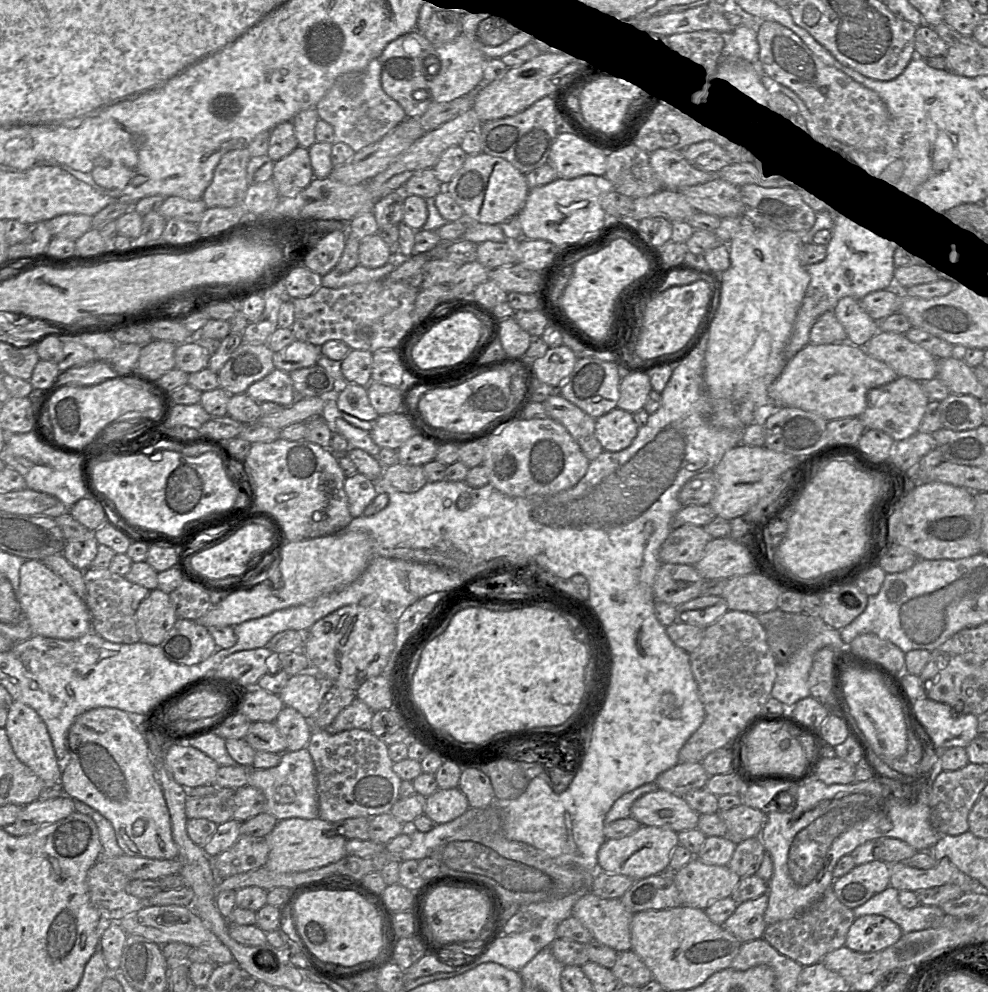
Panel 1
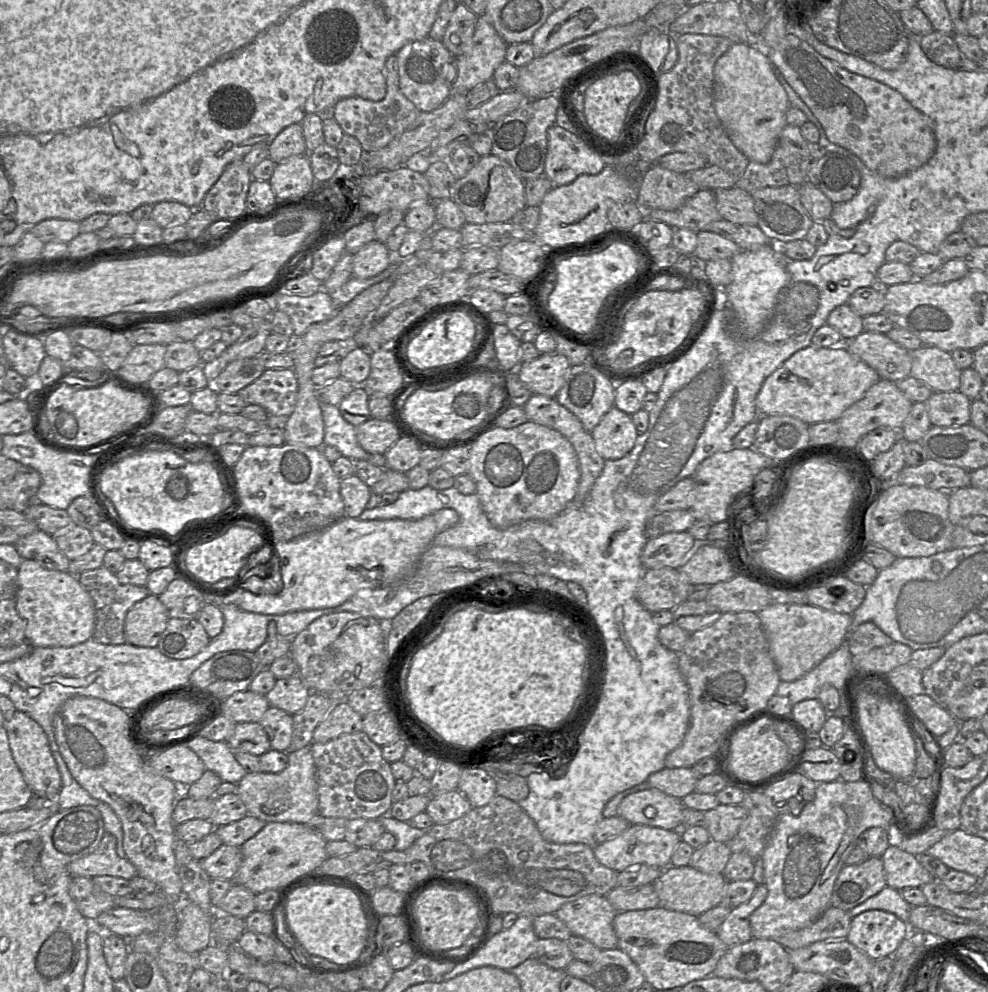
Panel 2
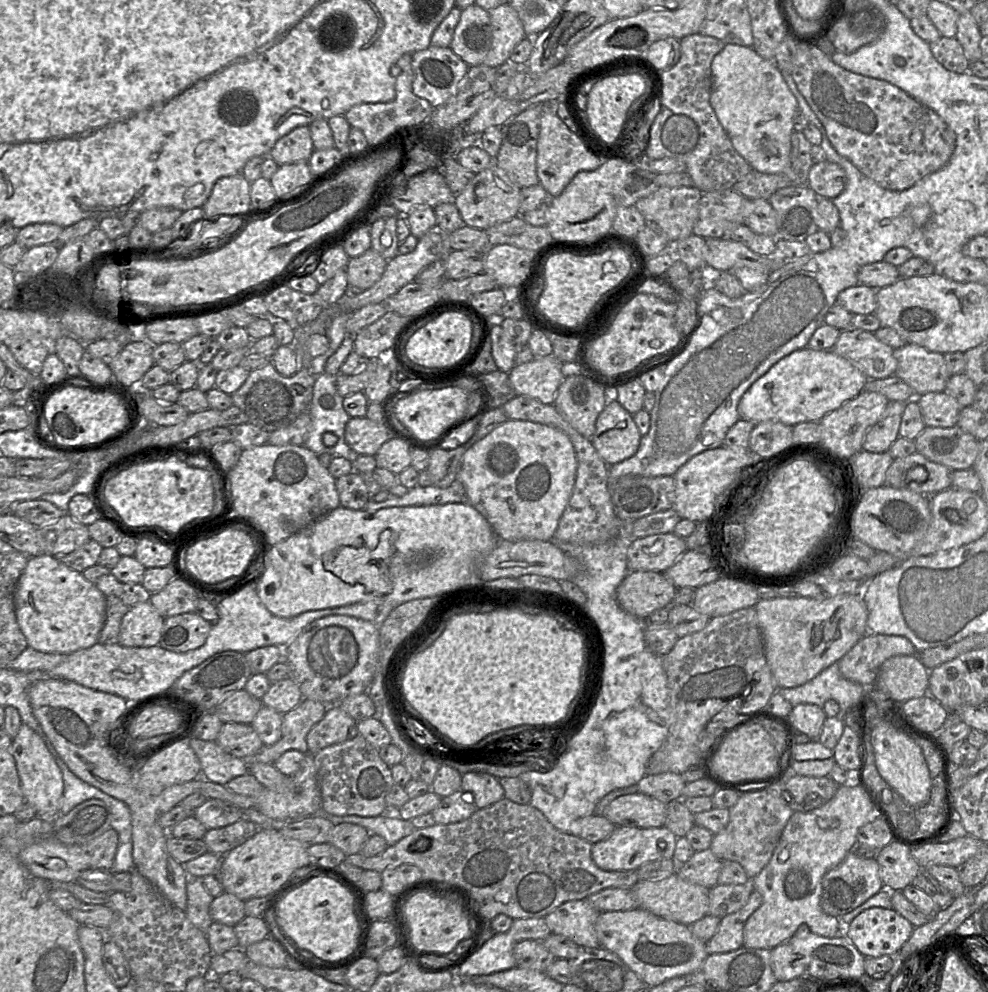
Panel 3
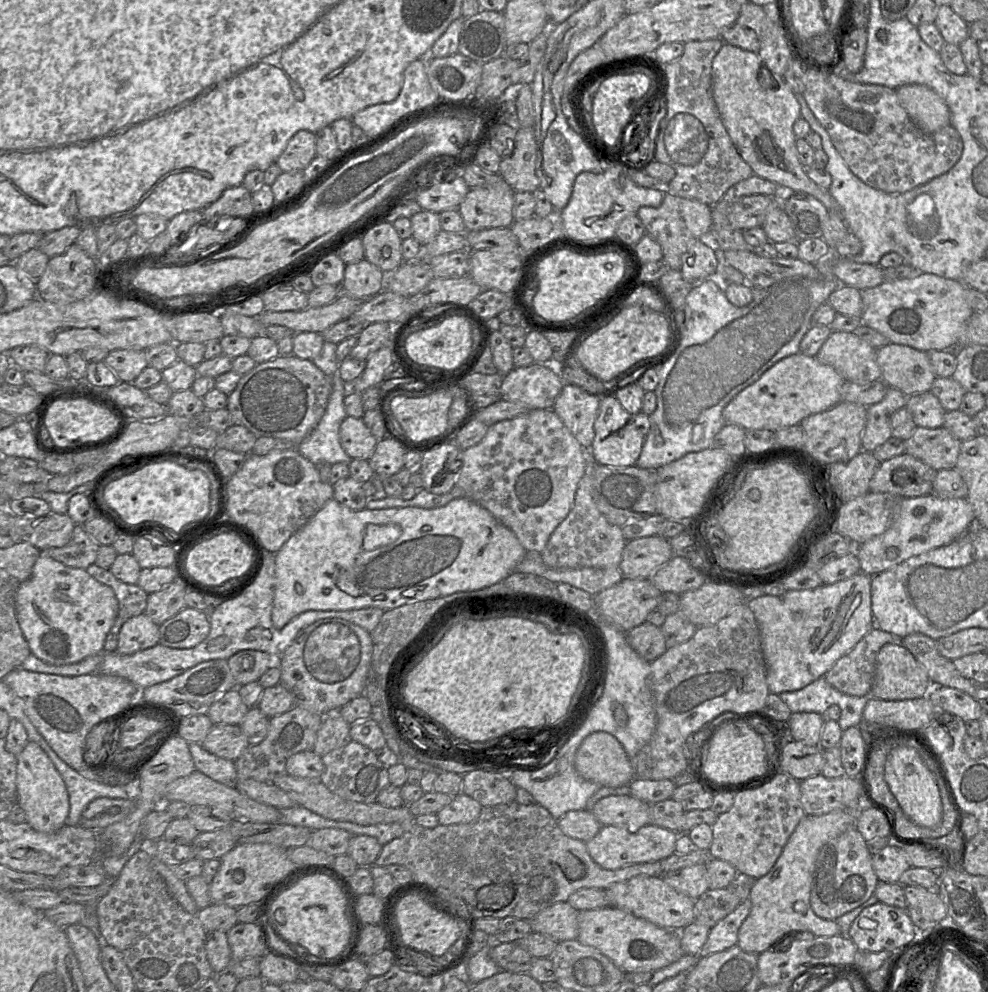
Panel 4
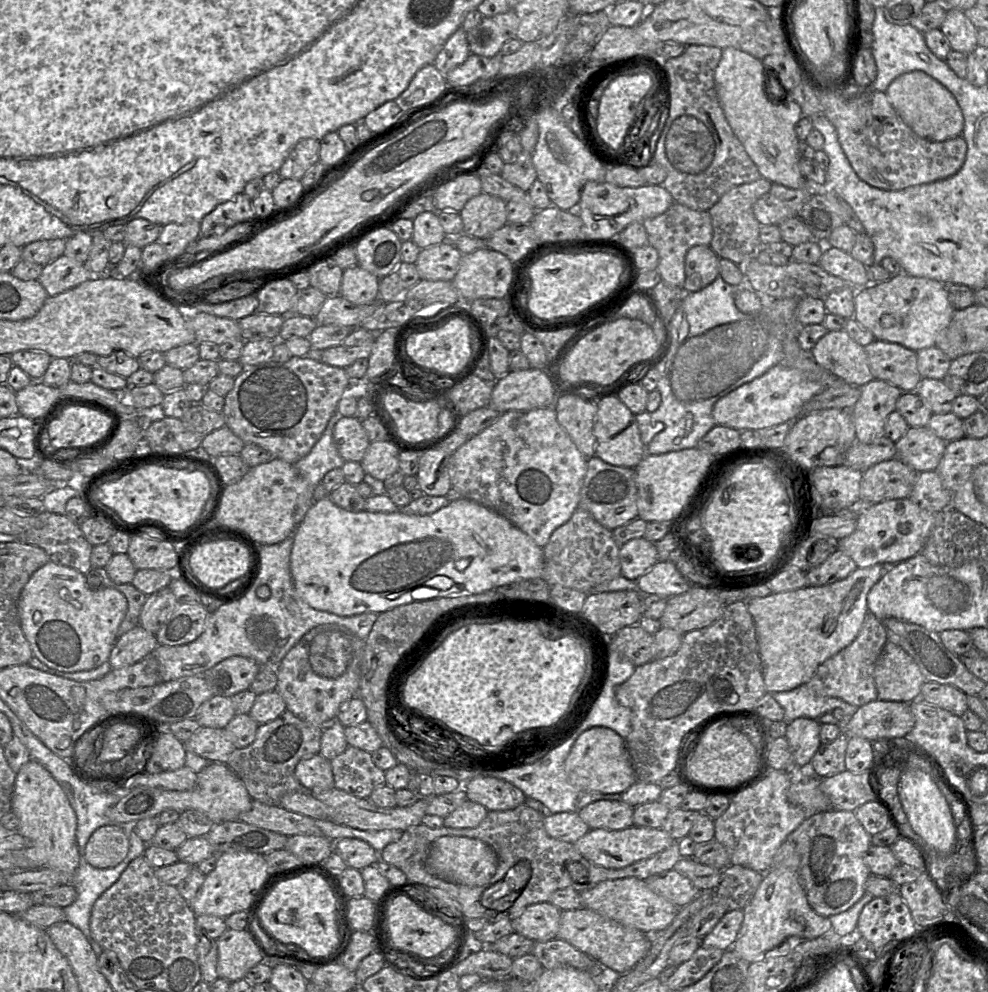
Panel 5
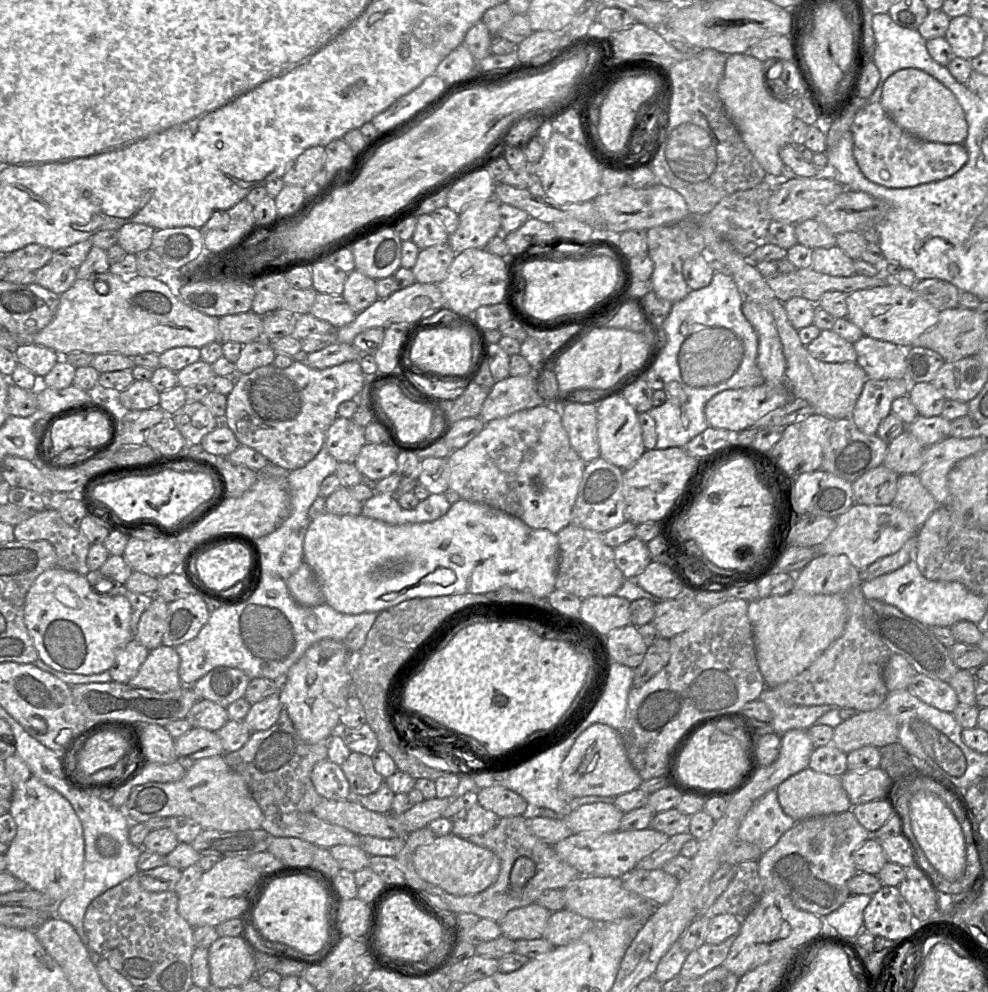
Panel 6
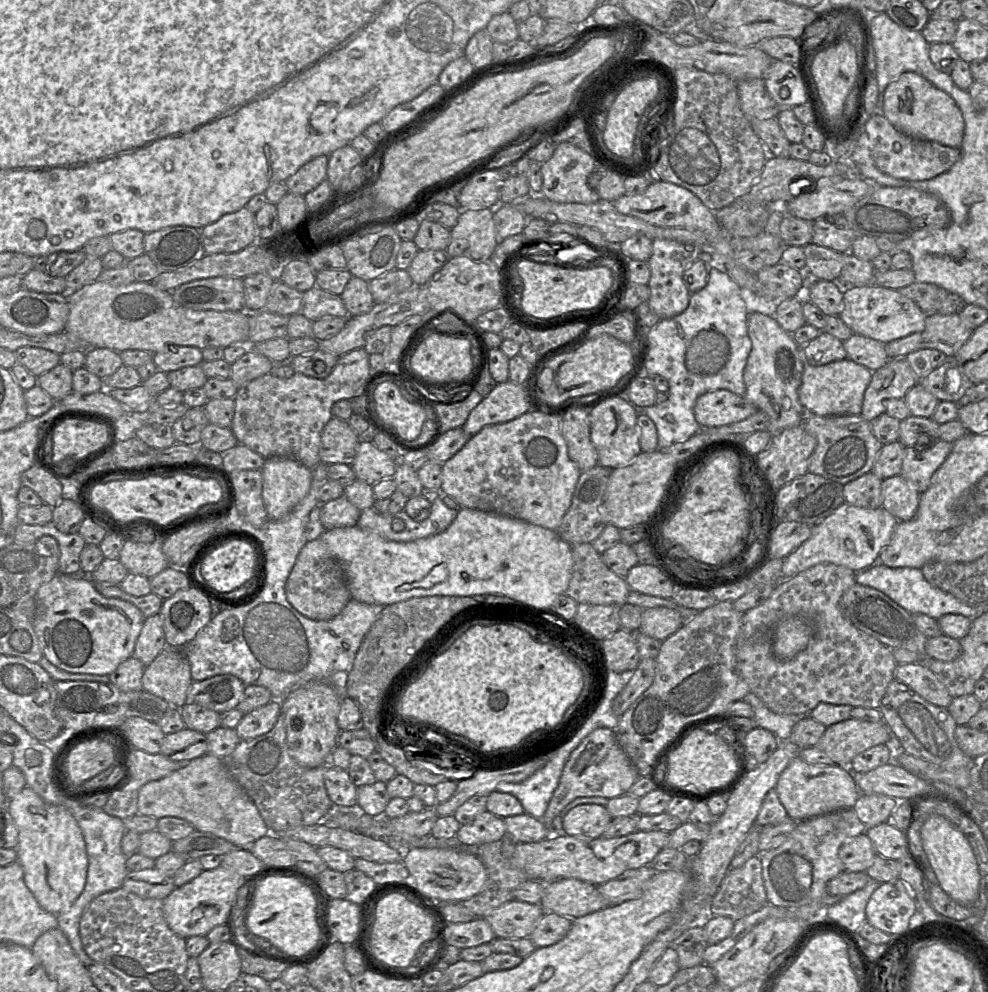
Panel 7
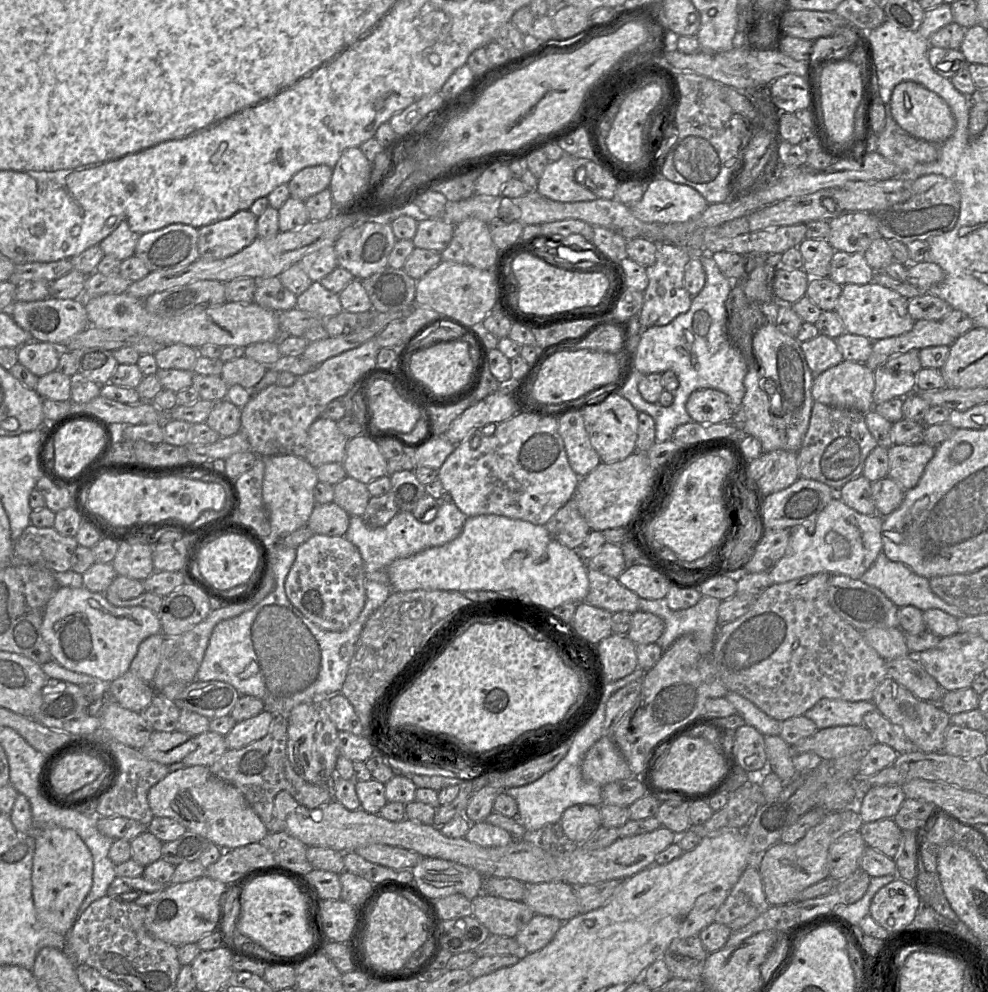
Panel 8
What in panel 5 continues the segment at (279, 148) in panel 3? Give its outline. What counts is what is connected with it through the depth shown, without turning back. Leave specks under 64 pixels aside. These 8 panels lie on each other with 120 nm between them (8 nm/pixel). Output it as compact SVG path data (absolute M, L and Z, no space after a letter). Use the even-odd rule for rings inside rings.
M312 138L300 140L289 153L278 173L281 179L301 178L319 161L320 141Z

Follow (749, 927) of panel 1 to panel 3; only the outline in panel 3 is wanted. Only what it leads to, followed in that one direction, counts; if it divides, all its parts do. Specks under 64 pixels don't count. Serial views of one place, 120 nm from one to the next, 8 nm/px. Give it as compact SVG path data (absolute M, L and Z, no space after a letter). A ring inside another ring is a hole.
M752 890L748 902L740 910L723 917L716 933L706 943L708 955L727 953L741 948L744 941L744 925L762 902L762 895L757 890Z

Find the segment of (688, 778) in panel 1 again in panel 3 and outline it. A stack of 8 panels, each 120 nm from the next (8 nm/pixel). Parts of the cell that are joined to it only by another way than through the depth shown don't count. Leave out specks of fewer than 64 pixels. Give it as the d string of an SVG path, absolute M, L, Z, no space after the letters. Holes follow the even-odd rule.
M665 772L655 775L646 774L638 783L638 790L665 804L683 798L683 789L687 783L681 774Z

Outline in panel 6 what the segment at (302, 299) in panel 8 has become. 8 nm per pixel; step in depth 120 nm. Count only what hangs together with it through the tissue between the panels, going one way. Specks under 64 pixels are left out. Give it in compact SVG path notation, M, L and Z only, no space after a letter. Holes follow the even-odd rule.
M317 293L310 314L329 322L335 329L351 323L357 315L342 295L326 293Z

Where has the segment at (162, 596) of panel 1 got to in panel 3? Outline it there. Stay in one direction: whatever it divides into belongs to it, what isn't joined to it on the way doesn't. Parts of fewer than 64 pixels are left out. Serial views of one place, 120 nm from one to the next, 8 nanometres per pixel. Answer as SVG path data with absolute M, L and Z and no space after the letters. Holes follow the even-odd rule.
M149 601L137 603L122 618L118 644L125 647L159 645L165 619Z

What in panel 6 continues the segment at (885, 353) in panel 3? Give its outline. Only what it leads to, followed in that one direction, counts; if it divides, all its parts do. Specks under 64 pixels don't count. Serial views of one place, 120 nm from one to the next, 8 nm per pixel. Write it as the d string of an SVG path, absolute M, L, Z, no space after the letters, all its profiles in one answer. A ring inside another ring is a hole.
M822 330L820 335L807 345L810 354L823 362L856 362L857 354L852 343L831 330Z

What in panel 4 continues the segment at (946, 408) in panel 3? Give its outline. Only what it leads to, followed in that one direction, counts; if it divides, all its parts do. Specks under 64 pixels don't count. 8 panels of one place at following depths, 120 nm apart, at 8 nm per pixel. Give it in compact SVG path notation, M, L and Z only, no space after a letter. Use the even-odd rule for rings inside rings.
M930 391L908 396L905 407L918 427L938 428L944 425L946 410Z

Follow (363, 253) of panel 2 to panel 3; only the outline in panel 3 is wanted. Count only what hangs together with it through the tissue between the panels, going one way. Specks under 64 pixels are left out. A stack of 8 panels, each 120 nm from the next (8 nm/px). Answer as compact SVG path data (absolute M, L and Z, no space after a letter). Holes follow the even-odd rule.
M369 249L362 255L350 258L346 266L350 290L366 290L382 277L388 261L378 252Z

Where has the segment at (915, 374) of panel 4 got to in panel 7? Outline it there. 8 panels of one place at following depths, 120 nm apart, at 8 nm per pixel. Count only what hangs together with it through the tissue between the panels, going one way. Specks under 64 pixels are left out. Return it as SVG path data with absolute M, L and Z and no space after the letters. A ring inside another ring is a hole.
M853 333L850 338L843 341L847 358L866 367L871 372L883 367L889 360L885 344Z

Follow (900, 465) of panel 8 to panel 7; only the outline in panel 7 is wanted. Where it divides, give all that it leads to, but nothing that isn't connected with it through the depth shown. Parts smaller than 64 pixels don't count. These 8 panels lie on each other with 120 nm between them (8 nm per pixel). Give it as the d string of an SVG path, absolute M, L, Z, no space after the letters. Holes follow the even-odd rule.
M937 440L928 447L906 447L901 475L919 492L924 492L936 470L953 449L953 443Z

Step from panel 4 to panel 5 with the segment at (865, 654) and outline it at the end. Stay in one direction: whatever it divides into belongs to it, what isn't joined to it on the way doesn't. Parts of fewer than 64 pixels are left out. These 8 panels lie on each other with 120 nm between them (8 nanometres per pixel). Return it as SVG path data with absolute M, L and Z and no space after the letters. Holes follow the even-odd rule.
M868 610L855 640L824 661L807 686L819 696L839 698L856 707L876 700L878 696L874 682L874 666L886 642L887 634L882 621Z

